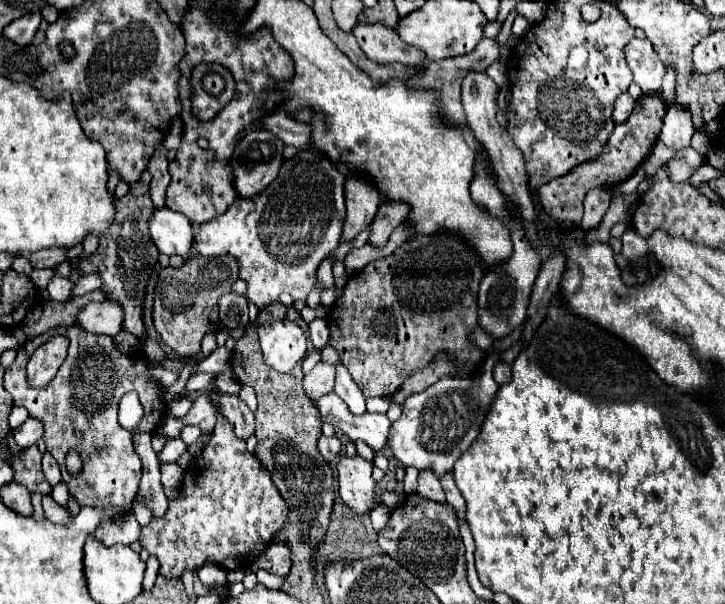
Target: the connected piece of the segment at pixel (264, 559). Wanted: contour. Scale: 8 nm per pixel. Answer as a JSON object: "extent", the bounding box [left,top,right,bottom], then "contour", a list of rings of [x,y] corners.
{"extent":[252,544,292,577],"contour":[[[270,544],[252,564],[252,570],[268,570],[272,574],[286,577],[292,566],[291,552],[284,544]]]}

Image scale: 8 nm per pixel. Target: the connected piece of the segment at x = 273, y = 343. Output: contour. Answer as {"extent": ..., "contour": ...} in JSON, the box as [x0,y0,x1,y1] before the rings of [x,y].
{"extent":[258,320,306,372],"contour":[[[289,320],[260,325],[258,336],[266,364],[278,372],[290,372],[306,355],[306,335]]]}

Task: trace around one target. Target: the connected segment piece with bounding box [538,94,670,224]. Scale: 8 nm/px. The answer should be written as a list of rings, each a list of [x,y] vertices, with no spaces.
[[[644,94],[644,96],[640,96],[636,100],[636,108],[634,108],[632,116],[626,122],[616,124],[616,128],[610,134],[604,150],[596,158],[588,160],[586,164],[576,166],[566,176],[556,178],[556,180],[544,184],[542,188],[538,188],[538,200],[544,208],[544,212],[554,222],[568,220],[568,222],[580,224],[580,220],[582,220],[582,202],[584,202],[584,196],[590,188],[604,188],[604,186],[614,188],[614,186],[622,184],[626,178],[630,178],[640,168],[640,164],[646,160],[646,156],[650,154],[652,146],[658,140],[658,134],[660,134],[660,128],[662,128],[662,118],[668,110],[668,104],[670,102],[662,94],[650,94],[650,96]]]

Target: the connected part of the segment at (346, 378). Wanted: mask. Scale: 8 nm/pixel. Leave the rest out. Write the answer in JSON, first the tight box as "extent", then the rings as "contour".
{"extent":[334,364,366,416],"contour":[[[336,364],[336,388],[334,388],[334,392],[338,392],[342,396],[342,400],[348,404],[352,414],[360,416],[366,412],[366,398],[362,396],[358,384],[352,380],[352,376],[344,368],[344,364]]]}

